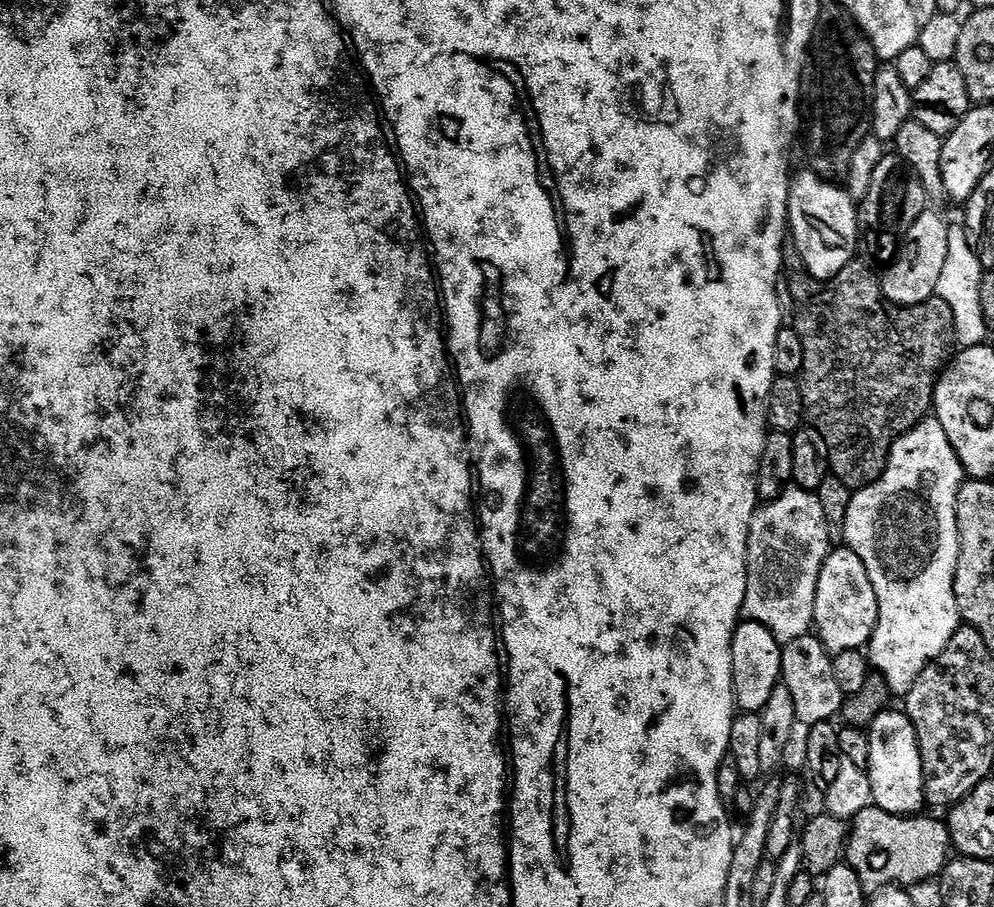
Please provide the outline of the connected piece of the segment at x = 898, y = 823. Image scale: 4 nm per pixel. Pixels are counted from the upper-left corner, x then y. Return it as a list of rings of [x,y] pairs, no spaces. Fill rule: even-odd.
[[[870,806],[850,821],[846,862],[858,874],[868,890],[889,886],[910,886],[935,881],[950,861],[953,851],[948,825],[925,814],[895,816],[886,810]]]

